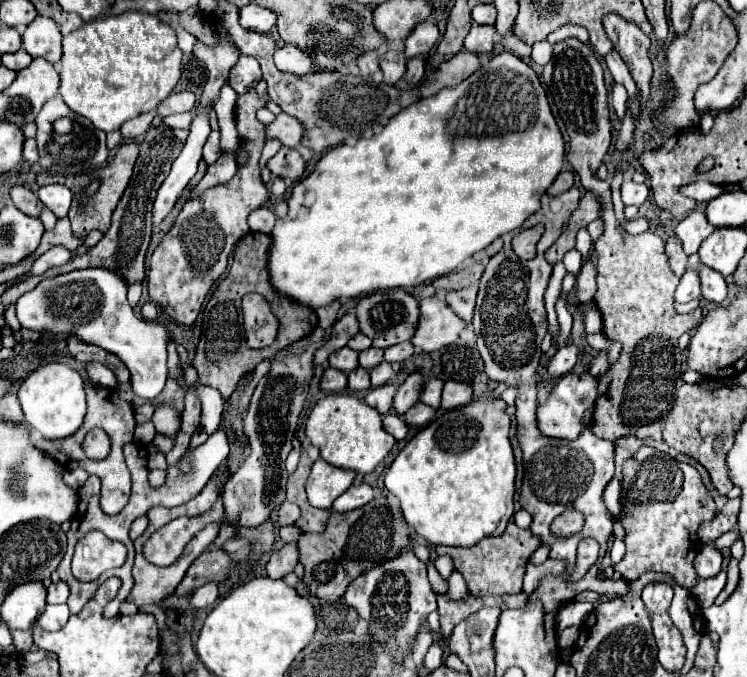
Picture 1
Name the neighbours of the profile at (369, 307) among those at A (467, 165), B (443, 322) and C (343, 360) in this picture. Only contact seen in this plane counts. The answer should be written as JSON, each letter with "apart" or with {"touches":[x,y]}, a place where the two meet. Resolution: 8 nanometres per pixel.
{"A":{"touches":[384,290]},"B":{"touches":[418,320]},"C":"apart"}

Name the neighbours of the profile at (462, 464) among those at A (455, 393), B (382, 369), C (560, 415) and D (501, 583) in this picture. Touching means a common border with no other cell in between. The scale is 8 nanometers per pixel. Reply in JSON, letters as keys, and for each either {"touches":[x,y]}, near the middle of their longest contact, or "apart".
{"A":{"touches":[458,407]},"B":"apart","C":"apart","D":{"touches":[473,544]}}

